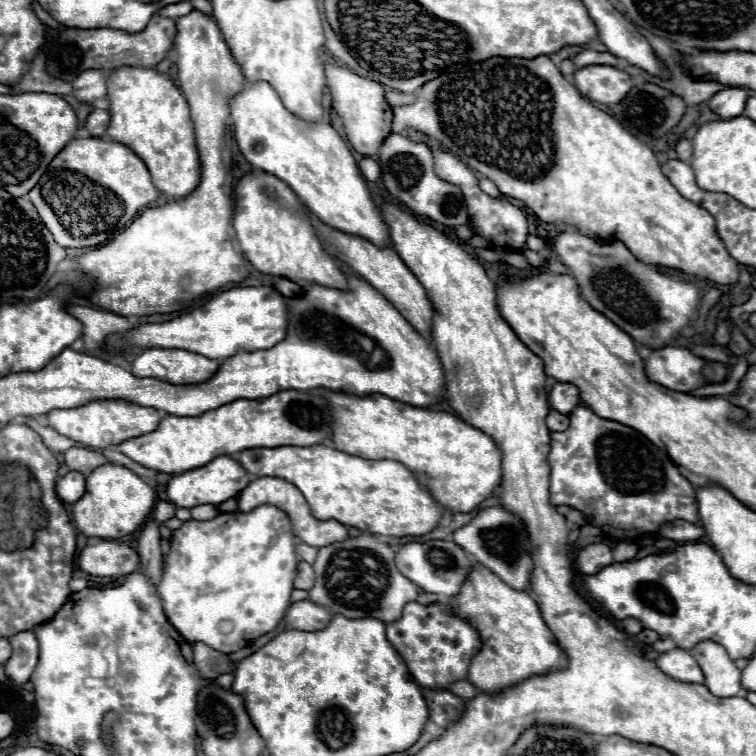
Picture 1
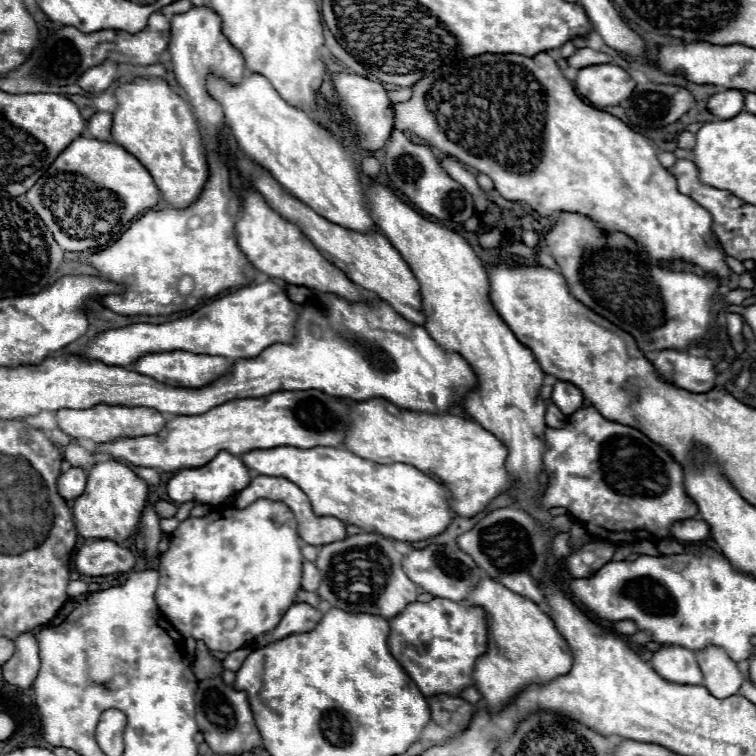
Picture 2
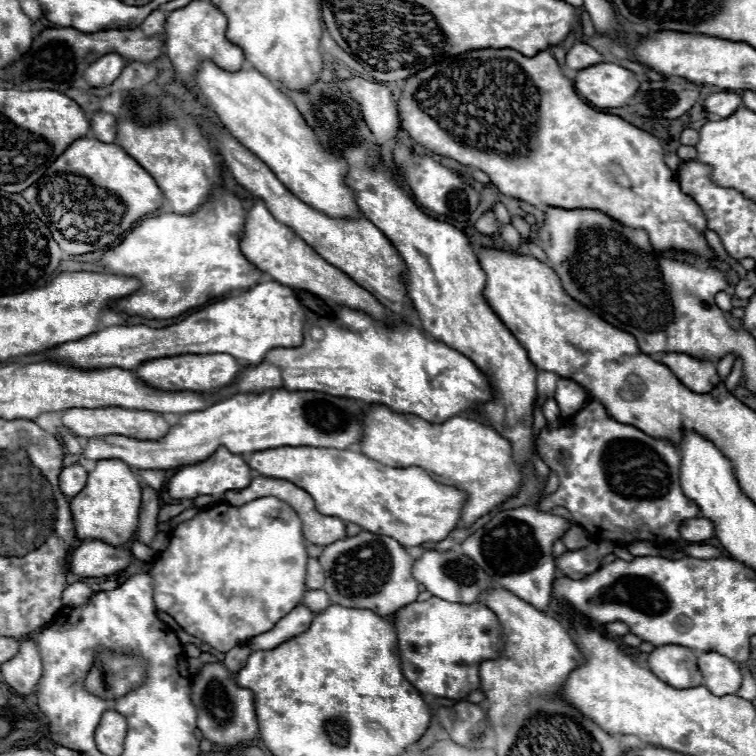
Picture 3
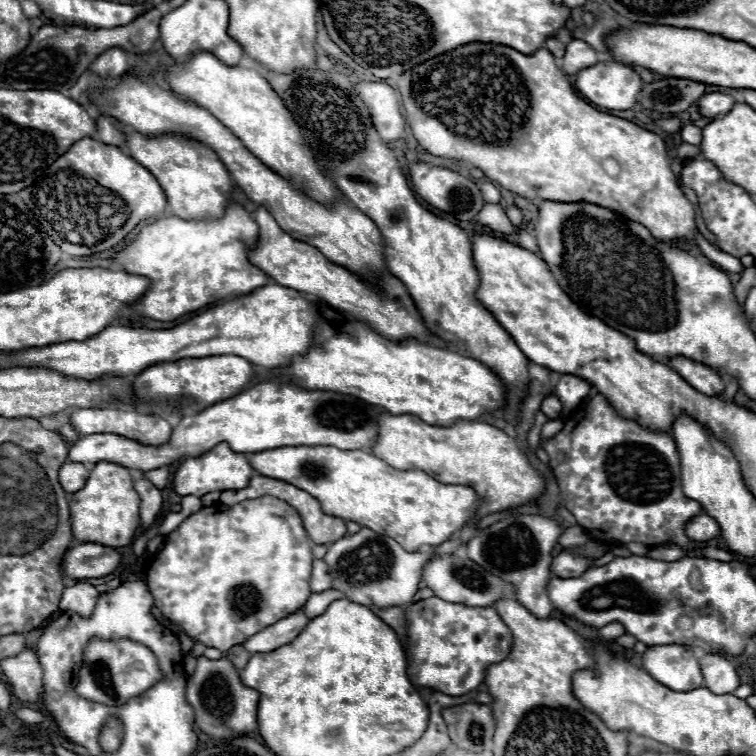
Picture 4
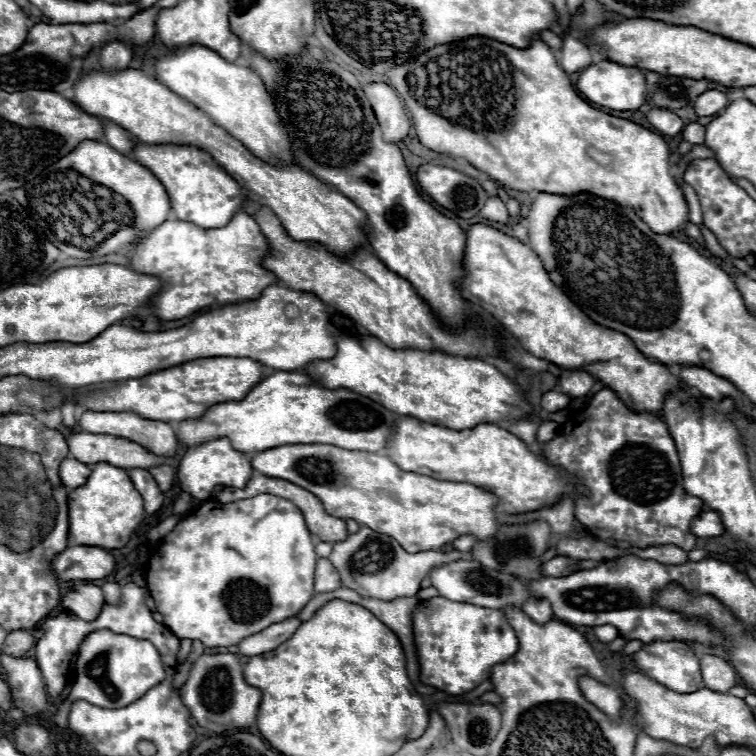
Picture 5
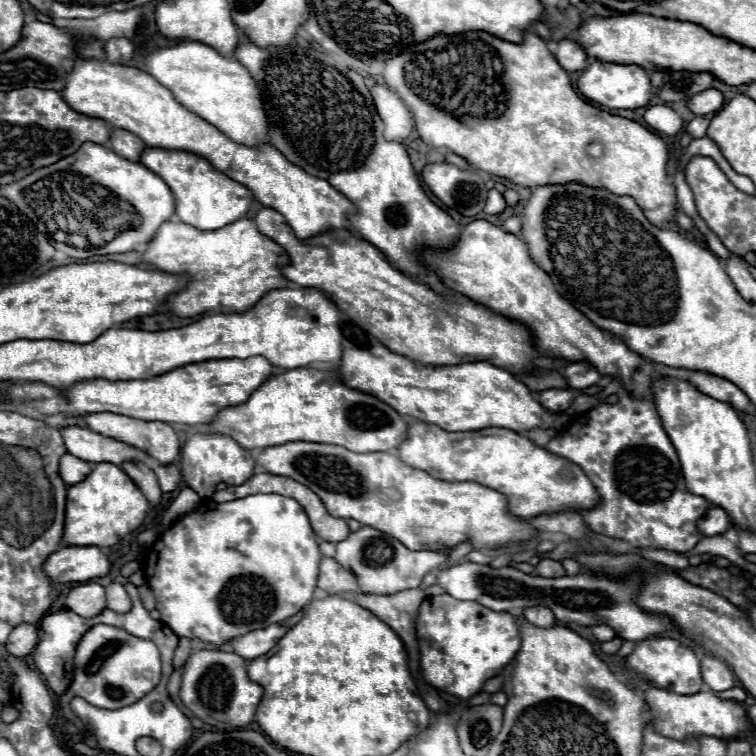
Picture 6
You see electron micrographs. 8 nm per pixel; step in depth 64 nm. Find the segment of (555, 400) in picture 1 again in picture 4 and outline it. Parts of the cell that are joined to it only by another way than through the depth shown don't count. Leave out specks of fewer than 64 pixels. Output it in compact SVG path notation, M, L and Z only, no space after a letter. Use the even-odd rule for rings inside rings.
M562 374L558 384L556 384L556 396L564 402L564 412L574 410L590 392L590 382L586 382L580 376L572 374Z

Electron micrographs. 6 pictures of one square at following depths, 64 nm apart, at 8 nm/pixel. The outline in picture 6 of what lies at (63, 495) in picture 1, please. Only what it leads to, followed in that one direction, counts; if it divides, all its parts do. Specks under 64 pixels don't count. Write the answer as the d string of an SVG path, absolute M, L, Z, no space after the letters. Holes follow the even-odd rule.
M66 452L66 456L62 456L62 460L60 460L60 476L70 486L82 482L90 472L92 472L92 464L86 460L80 460L74 454Z

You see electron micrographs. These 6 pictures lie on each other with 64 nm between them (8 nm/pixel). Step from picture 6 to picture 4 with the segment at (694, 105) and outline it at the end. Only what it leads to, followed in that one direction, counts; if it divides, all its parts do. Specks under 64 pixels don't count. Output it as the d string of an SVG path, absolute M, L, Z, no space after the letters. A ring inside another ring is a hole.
M710 92L704 94L698 100L698 110L702 116L718 116L718 114L726 114L732 106L736 104L736 100L728 94L720 94L720 92Z

